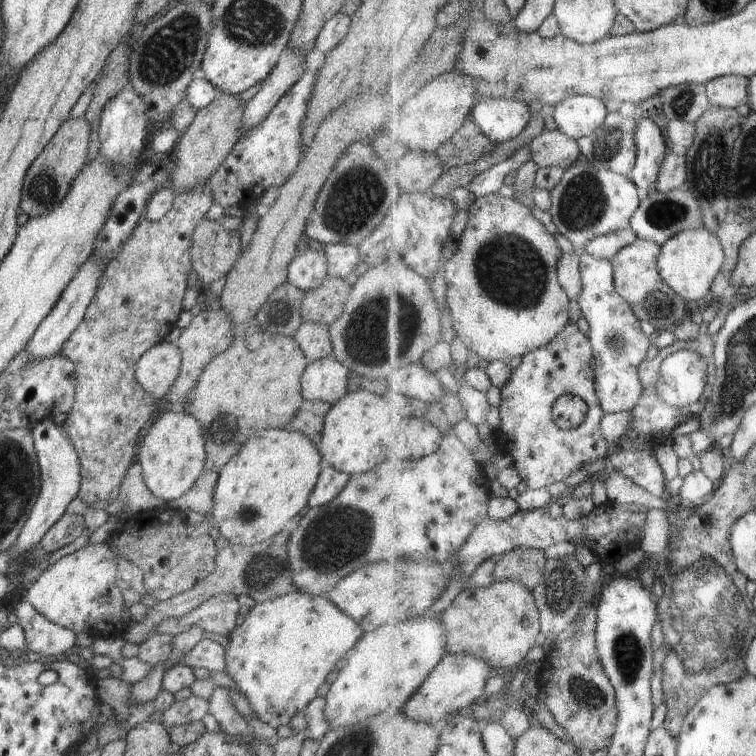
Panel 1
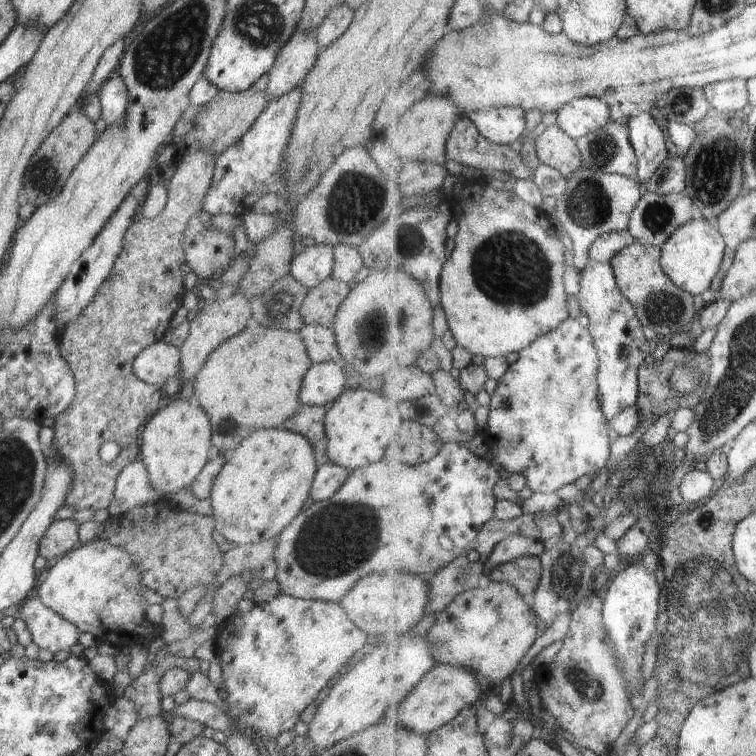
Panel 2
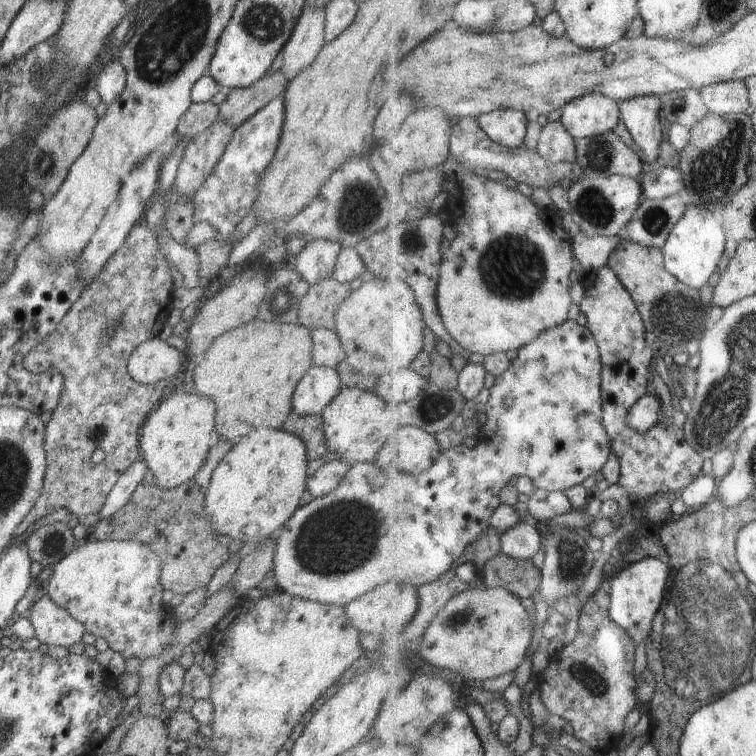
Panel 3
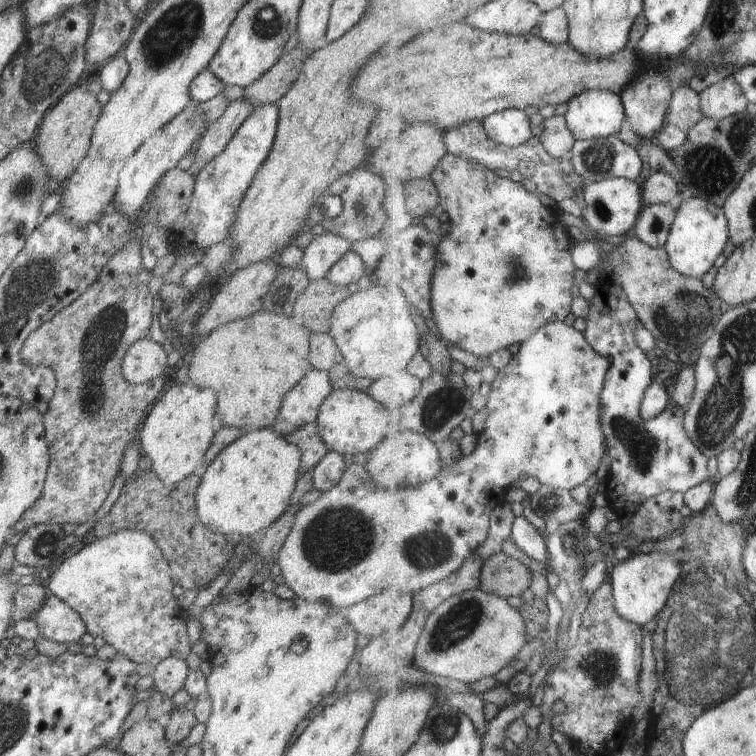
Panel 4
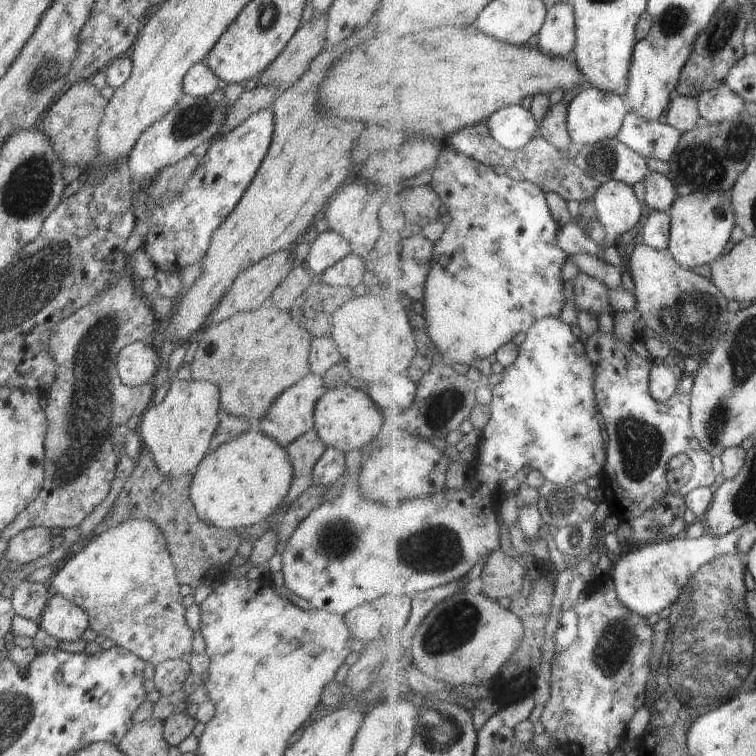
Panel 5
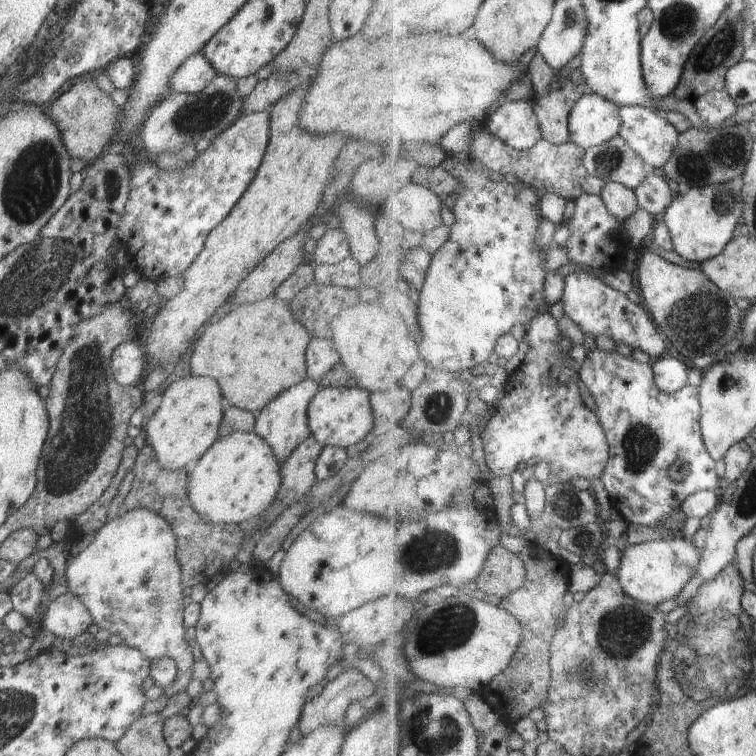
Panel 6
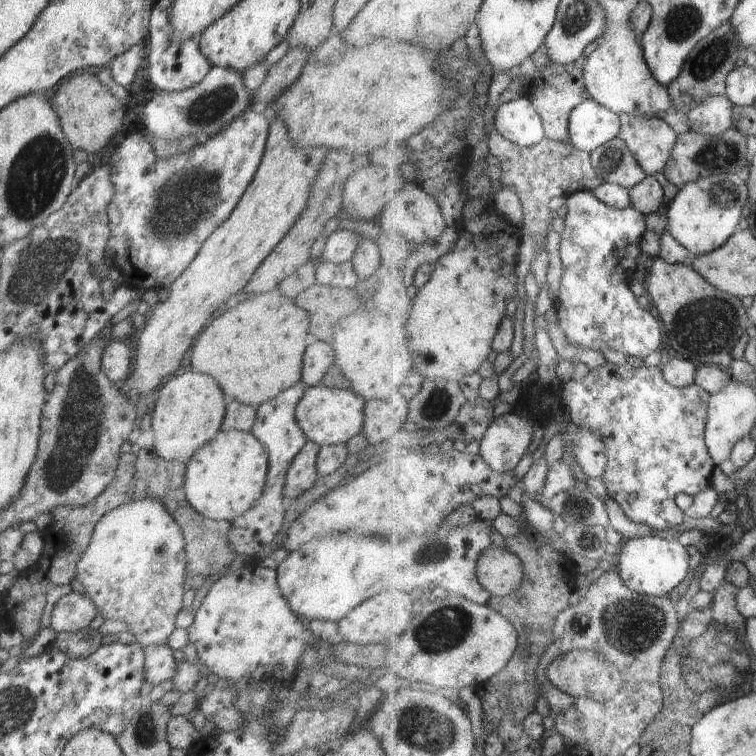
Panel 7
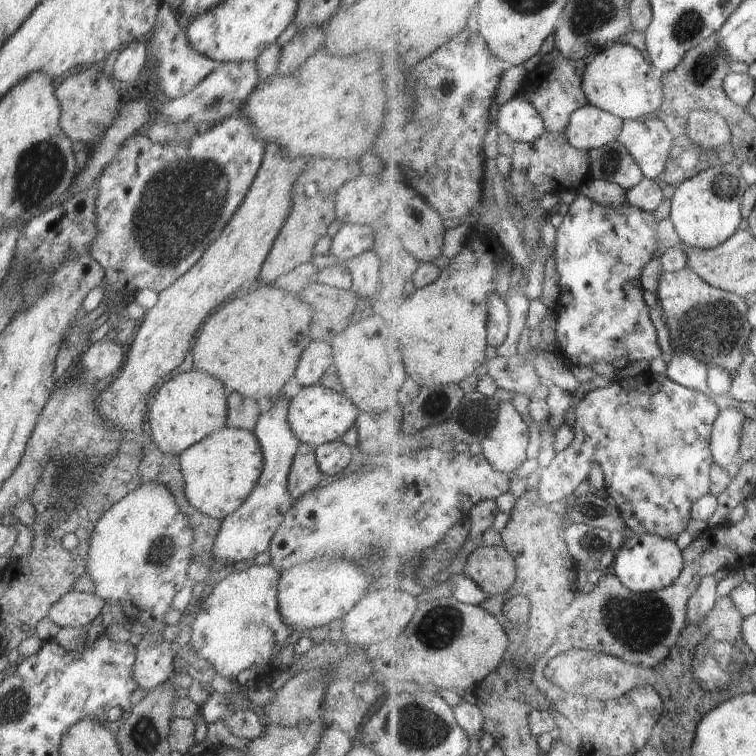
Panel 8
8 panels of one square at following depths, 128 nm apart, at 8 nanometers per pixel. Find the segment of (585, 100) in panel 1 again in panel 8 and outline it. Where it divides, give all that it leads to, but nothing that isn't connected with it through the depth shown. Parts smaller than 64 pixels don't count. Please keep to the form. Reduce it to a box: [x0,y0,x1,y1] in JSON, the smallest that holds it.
[566,103,625,151]

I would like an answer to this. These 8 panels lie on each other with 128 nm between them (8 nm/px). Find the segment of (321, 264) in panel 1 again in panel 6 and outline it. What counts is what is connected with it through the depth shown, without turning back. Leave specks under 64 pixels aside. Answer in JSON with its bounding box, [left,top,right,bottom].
[308,229,351,264]

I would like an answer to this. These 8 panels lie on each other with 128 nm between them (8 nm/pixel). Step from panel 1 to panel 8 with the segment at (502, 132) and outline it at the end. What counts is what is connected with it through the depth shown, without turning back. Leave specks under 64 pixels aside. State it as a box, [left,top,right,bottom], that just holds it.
[497,95,547,142]

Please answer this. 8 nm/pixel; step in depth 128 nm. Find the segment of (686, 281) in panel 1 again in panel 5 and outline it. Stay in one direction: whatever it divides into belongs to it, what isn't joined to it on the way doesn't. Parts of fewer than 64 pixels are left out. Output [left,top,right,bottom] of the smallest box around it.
[670,189,738,270]

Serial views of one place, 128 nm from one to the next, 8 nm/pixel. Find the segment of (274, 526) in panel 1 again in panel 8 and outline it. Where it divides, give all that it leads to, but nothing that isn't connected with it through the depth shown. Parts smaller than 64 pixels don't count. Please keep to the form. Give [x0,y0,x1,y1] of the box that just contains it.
[179,425,263,520]

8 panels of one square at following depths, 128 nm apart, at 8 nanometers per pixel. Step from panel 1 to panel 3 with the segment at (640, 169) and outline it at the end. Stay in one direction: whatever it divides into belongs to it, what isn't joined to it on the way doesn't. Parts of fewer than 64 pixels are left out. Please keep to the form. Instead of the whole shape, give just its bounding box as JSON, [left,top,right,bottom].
[621,96,664,169]

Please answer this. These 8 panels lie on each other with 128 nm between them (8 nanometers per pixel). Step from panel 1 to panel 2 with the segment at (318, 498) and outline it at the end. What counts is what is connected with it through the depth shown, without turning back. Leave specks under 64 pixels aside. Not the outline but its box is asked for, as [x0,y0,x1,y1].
[310,461,350,502]

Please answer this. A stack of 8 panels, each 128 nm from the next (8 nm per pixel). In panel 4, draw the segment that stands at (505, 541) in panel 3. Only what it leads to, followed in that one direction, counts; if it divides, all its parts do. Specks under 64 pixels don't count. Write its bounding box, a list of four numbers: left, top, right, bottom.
[511,515,550,572]

